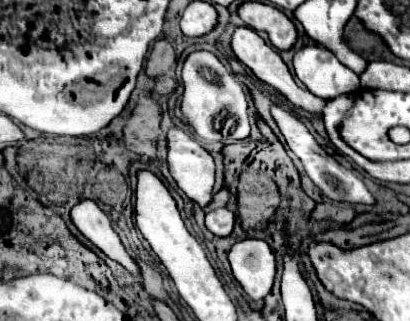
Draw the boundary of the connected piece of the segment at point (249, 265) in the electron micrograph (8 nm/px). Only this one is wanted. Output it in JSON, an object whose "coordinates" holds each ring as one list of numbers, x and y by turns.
{"coordinates":[[250,237,234,243,228,261,236,281,254,301,270,293,276,275,276,259,266,241]]}

